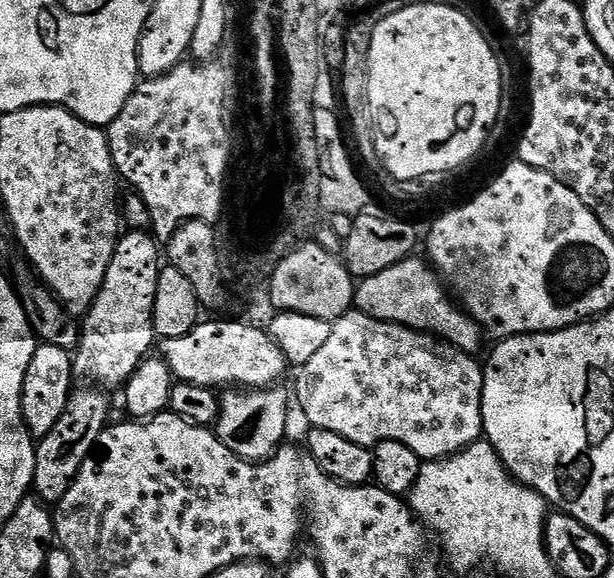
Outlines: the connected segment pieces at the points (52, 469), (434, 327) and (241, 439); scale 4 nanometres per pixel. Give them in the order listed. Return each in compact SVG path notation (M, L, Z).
M96 386L80 387L73 391L66 402L66 410L62 418L58 418L54 430L50 430L50 434L46 434L46 438L42 438L36 444L31 491L37 500L49 506L55 506L62 498L66 498L66 490L70 490L78 470L82 470L82 466L92 455L98 438L110 424L108 400L104 397L107 395Z
M409 258L382 270L377 276L365 276L354 292L359 311L391 324L401 324L415 332L426 332L469 354L479 353L481 325L454 303L449 289L427 259Z
M283 387L258 388L255 390L228 390L220 400L220 414L218 417L218 435L220 441L231 452L238 454L244 460L259 462L268 460L285 443L284 435L288 432L288 396Z

